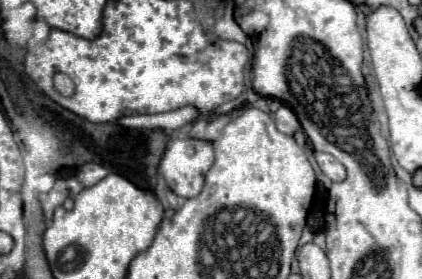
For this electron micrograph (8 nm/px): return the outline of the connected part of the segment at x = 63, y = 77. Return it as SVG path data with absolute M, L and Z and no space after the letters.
M56 73L54 77L54 85L56 85L56 91L64 97L70 97L74 93L74 85L70 81L70 77L66 73Z

